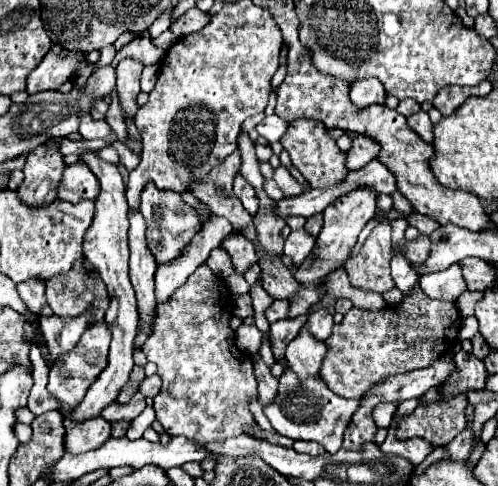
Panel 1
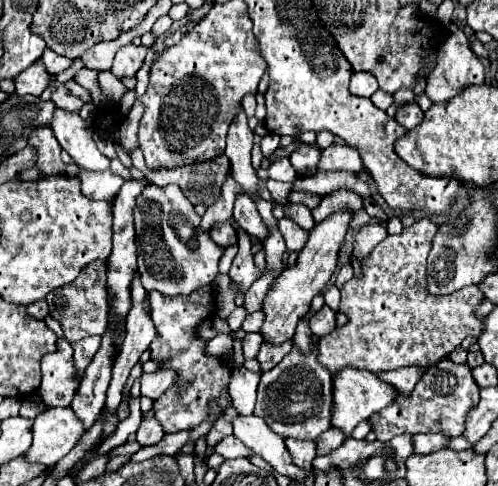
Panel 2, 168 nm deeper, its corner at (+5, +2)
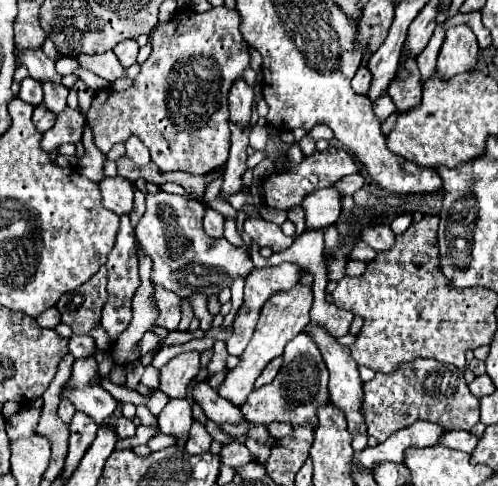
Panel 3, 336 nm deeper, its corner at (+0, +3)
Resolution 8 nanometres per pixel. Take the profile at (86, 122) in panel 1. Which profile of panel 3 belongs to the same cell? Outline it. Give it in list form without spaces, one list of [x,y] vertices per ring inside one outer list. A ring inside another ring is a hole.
[[[38,47],[38,51],[22,51],[18,55],[18,63],[24,65],[30,71],[30,77],[36,81],[50,81],[50,83],[60,83],[60,75],[54,69],[54,61],[44,55],[44,51]]]

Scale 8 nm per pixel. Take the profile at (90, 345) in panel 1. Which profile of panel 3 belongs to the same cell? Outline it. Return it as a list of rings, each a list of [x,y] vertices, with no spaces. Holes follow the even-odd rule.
[[[72,335],[70,337],[70,343],[68,343],[68,349],[74,357],[90,357],[94,355],[96,351],[96,345],[94,345],[94,339],[90,339],[88,335]]]

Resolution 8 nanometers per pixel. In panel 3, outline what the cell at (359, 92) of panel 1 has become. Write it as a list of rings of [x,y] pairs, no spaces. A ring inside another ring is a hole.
[[[362,65],[362,67],[356,71],[354,79],[352,79],[352,89],[354,89],[356,93],[360,93],[360,95],[366,95],[366,91],[370,89],[370,81],[372,81],[372,75],[370,75],[368,67]]]

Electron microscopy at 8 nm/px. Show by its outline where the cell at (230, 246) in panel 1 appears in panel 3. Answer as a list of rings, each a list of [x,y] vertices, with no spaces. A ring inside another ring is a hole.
[[[206,209],[202,223],[204,223],[204,231],[206,231],[210,237],[216,237],[216,239],[222,237],[224,217],[222,217],[218,211],[214,211],[214,209]]]

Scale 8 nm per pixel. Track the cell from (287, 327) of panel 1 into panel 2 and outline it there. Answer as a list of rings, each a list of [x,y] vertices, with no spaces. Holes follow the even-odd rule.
[[[291,340],[283,342],[283,344],[263,342],[263,346],[261,346],[259,354],[257,354],[257,360],[259,360],[263,372],[267,372],[267,370],[271,370],[273,366],[277,366],[277,364],[291,352],[291,348],[293,348],[293,342],[291,342]]]

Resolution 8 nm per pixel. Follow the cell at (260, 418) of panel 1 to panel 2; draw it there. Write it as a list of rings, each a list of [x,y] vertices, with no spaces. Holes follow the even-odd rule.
[[[243,366],[233,370],[233,378],[229,382],[231,386],[229,394],[239,414],[253,414],[257,398],[257,384],[259,384],[259,374],[253,374]]]

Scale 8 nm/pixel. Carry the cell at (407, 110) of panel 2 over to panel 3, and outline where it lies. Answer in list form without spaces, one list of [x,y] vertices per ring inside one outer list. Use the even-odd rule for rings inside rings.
[[[408,59],[396,73],[394,81],[388,87],[388,95],[392,97],[398,111],[408,111],[416,107],[422,99],[420,87],[420,71],[414,59]]]

